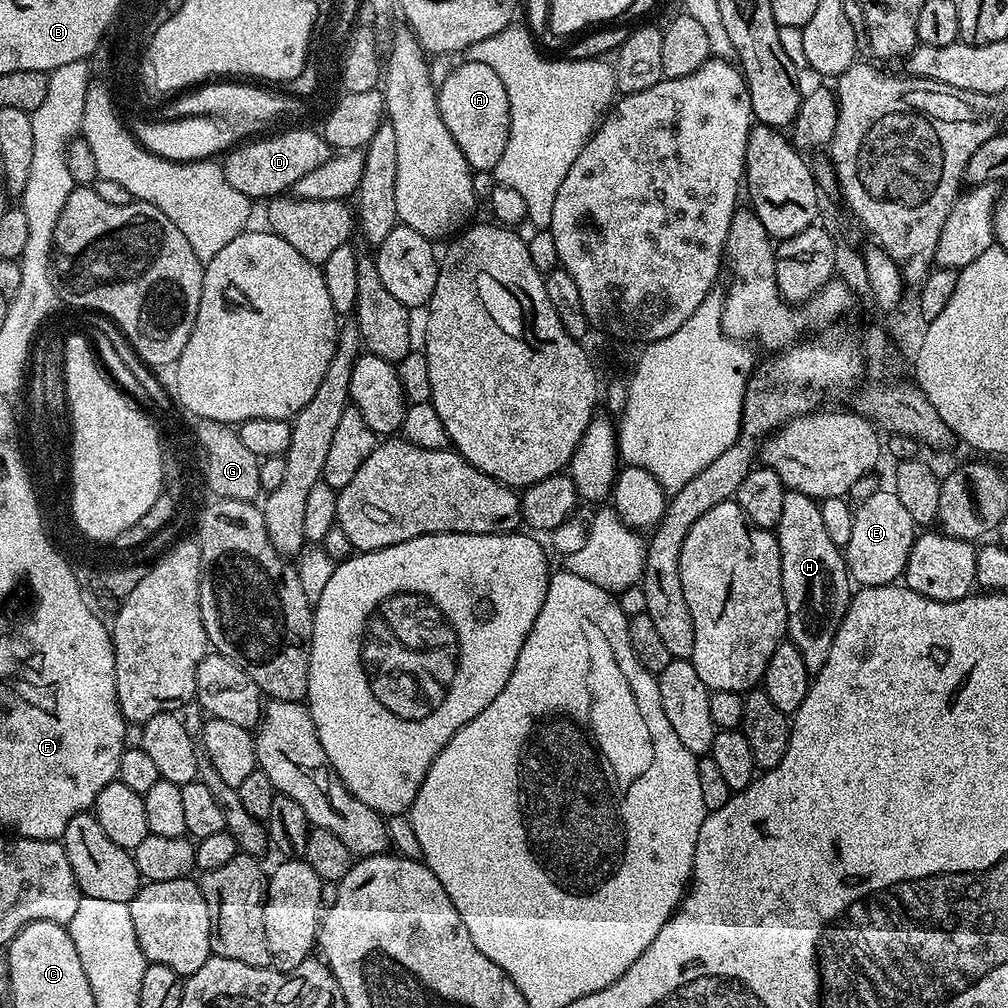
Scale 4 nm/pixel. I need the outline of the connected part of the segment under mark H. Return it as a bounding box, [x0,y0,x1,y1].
[774,491,854,674]

